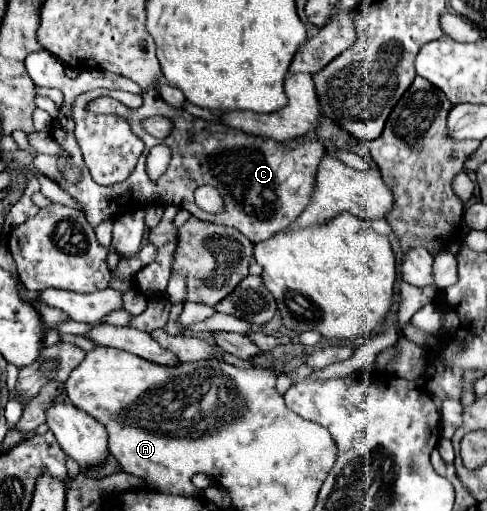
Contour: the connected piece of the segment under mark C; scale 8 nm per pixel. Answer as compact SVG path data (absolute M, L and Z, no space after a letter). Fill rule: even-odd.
M95 70L95 72L97 72L97 74L95 74L95 80L105 80L105 82L99 84L99 86L109 86L109 88L113 88L113 90L127 90L127 92L135 92L135 94L145 94L145 96L143 96L143 106L141 106L141 108L133 108L133 110L129 110L129 108L123 106L119 100L113 100L113 98L108 96L97 98L87 105L89 112L117 114L117 116L129 118L129 122L133 124L133 132L145 142L145 150L143 150L143 154L139 156L139 164L135 166L135 172L133 172L125 182L121 182L121 184L113 184L113 186L95 184L95 180L91 178L91 174L87 172L83 156L81 156L81 148L79 148L79 144L77 144L77 140L75 140L73 134L65 134L65 136L57 142L57 144L61 146L61 150L67 152L67 156L37 154L35 160L33 160L35 168L37 168L41 174L45 174L47 178L55 180L73 200L77 200L77 202L83 206L83 212L85 212L85 216L87 216L87 222L89 222L93 228L97 228L97 226L99 226L101 222L105 222L105 220L115 218L115 214L127 212L129 206L135 204L135 202L131 200L131 196L156 196L154 203L163 202L159 204L163 206L165 206L164 196L171 196L171 204L173 204L173 206L185 208L185 210L191 212L195 218L209 220L209 222L215 222L215 224L235 226L235 228L237 228L239 232L243 232L249 240L259 242L259 240L265 240L267 236L273 236L275 232L287 228L287 226L303 212L303 208L307 206L307 200L309 200L311 188L313 188L315 168L317 168L321 156L325 154L325 148L323 148L323 144L321 144L319 140L315 140L315 142L305 140L305 142L301 142L297 148L291 148L291 146L289 146L291 140L287 140L287 142L275 142L275 140L269 140L269 138L263 138L263 136L251 136L251 134L247 134L247 132L243 132L243 130L229 128L229 126L225 128L225 126L221 126L221 124L217 124L217 122L207 122L207 120L195 118L195 116L191 116L191 114L185 112L185 110L181 112L181 110L177 110L177 108L171 108L167 102L163 102L163 100L157 96L155 90L151 90L151 92L141 92L141 88L139 88L133 80L129 80L129 78L123 78L123 76L119 76L119 74L111 74L111 72L105 72L105 70ZM147 114L149 114L149 116L159 114L159 116L173 118L173 142L157 140L157 138L151 138L151 136L145 136L145 134L143 134L143 130L141 130L141 126L139 126L139 120L141 120L143 116L147 116ZM155 144L167 144L167 146L171 148L171 152L173 152L173 160L171 160L167 172L165 172L157 182L151 182L151 180L147 178L147 174L145 174L145 158L147 158L149 150L151 150ZM67 164L77 166L77 168L81 170L81 180L79 180L79 182L73 184L73 182L69 182L69 180L63 176L63 168L65 168ZM203 184L215 186L215 188L219 190L219 194L221 194L221 198L225 200L225 206L223 206L223 210L221 210L219 214L203 212L203 210L195 204L193 192L195 192L197 186L203 186Z

